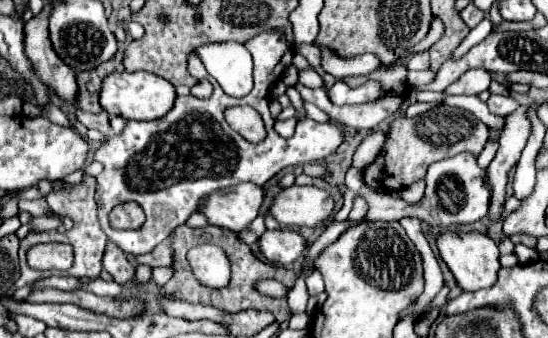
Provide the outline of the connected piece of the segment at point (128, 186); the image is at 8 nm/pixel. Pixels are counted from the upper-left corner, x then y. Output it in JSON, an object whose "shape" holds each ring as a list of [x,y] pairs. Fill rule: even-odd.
{"shape":[[[267,30],[263,34],[257,34],[255,38],[245,42],[245,48],[253,56],[253,80],[255,80],[255,86],[253,86],[253,90],[247,96],[241,96],[241,98],[227,96],[221,90],[221,86],[217,84],[217,80],[213,76],[209,76],[209,72],[205,70],[205,66],[199,60],[199,56],[195,52],[191,52],[189,60],[187,60],[189,62],[187,64],[189,74],[195,76],[195,78],[209,80],[213,84],[213,88],[215,88],[213,96],[207,98],[207,100],[201,100],[201,98],[195,98],[195,96],[177,96],[175,106],[173,106],[173,110],[167,116],[163,116],[161,120],[153,120],[153,122],[127,122],[125,130],[119,136],[107,138],[107,142],[101,144],[101,148],[95,152],[95,160],[105,164],[103,174],[97,176],[97,192],[95,192],[95,200],[99,204],[99,224],[101,224],[103,232],[107,234],[107,238],[111,242],[115,242],[125,254],[131,254],[131,256],[149,254],[157,244],[161,244],[165,238],[169,238],[171,232],[177,226],[185,224],[187,218],[199,210],[201,202],[211,192],[221,190],[221,188],[229,188],[229,186],[237,186],[241,182],[255,182],[255,184],[263,186],[277,172],[281,172],[287,166],[303,166],[303,164],[327,158],[343,142],[343,134],[341,134],[341,130],[335,124],[331,124],[331,122],[319,124],[319,122],[315,122],[311,118],[303,118],[303,120],[297,122],[295,136],[291,136],[287,140],[281,138],[273,130],[273,122],[275,120],[271,118],[269,106],[267,106],[269,104],[269,88],[271,88],[271,82],[277,82],[281,78],[281,74],[293,64],[293,48],[287,46],[285,36],[275,32],[275,30]],[[231,106],[251,106],[251,108],[255,108],[261,114],[261,118],[265,122],[265,130],[267,130],[267,136],[265,136],[263,142],[253,144],[253,142],[245,140],[241,134],[237,134],[225,122],[225,114],[223,112],[227,108],[231,108]],[[127,200],[135,200],[145,210],[147,222],[145,222],[145,226],[141,230],[113,230],[109,226],[107,218],[109,218],[109,212],[113,210],[113,206],[117,206],[121,202],[127,202]]]}

